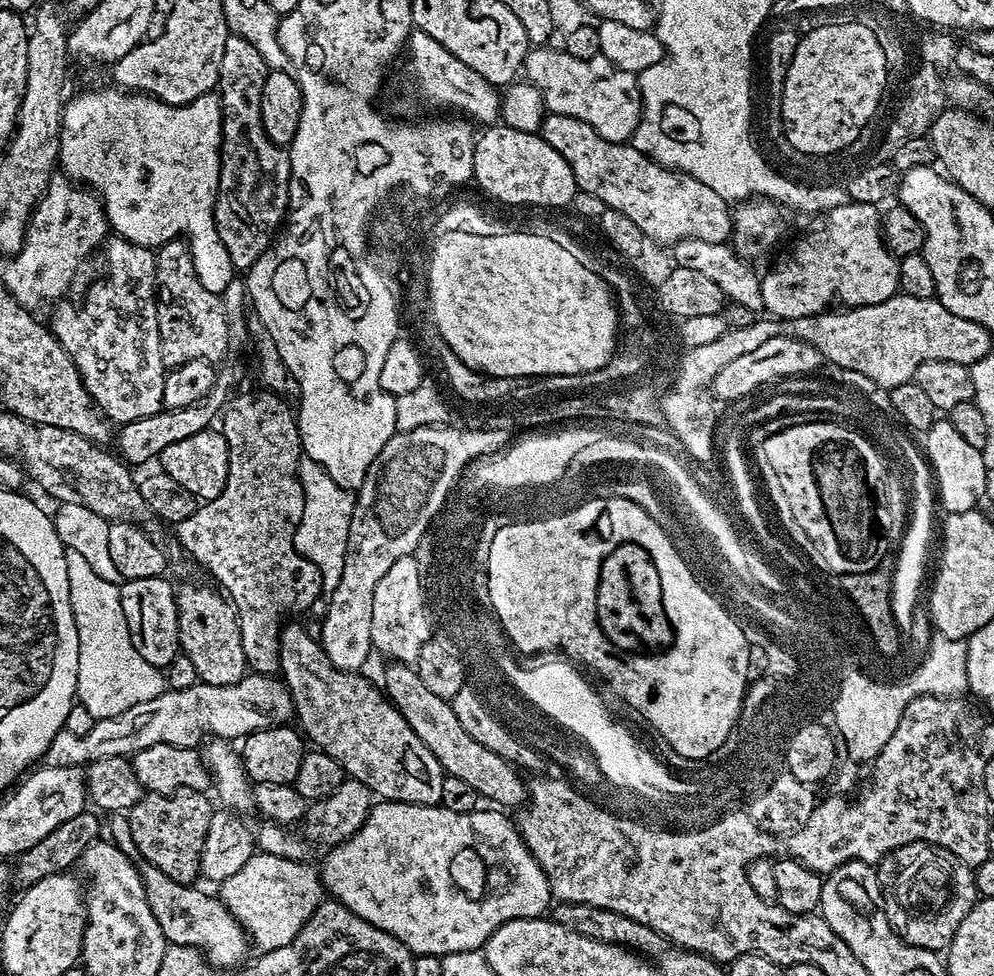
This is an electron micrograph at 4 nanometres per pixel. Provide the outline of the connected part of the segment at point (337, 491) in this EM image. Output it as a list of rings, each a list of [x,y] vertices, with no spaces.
[[[304,458],[300,462],[300,481],[304,491],[304,509],[302,522],[294,534],[294,546],[318,570],[324,579],[325,589],[331,590],[338,586],[344,555],[348,549],[348,535],[354,507],[354,496],[351,491],[342,486],[318,462]]]

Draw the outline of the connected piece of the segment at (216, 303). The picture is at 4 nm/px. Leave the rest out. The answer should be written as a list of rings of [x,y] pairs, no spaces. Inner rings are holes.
[[[183,239],[166,242],[156,253],[156,309],[158,310],[158,330],[162,342],[162,362],[165,369],[171,370],[186,362],[210,360],[220,362],[224,355],[229,355],[228,320],[223,308],[221,294],[210,294],[202,282],[198,282],[198,272],[194,270],[194,258]]]

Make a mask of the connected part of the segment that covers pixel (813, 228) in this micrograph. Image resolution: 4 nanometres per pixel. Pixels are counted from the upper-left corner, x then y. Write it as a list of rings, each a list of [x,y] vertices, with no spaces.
[[[843,202],[829,207],[819,213],[808,226],[802,238],[797,242],[791,254],[782,257],[774,266],[774,270],[764,272],[760,281],[763,309],[775,319],[791,322],[802,317],[816,316],[825,311],[836,296],[844,302],[845,307],[876,305],[897,295],[899,291],[897,257],[889,252],[883,244],[880,233],[881,213],[874,204]]]

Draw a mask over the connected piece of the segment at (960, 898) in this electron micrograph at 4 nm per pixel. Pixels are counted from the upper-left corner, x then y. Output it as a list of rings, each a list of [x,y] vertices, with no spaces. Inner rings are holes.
[[[921,840],[882,857],[876,868],[878,899],[897,936],[915,948],[943,953],[958,926],[962,926],[962,918],[976,905],[978,893],[973,873],[950,850]]]

